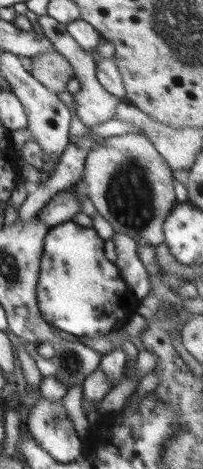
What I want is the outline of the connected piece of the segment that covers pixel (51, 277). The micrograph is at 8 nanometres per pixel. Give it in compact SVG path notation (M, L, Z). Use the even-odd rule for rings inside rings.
M74 221L54 225L46 234L41 256L37 301L41 315L52 326L80 340L108 334L127 314L120 306L120 296L126 290L119 268L104 252L105 240L90 227L80 227Z

